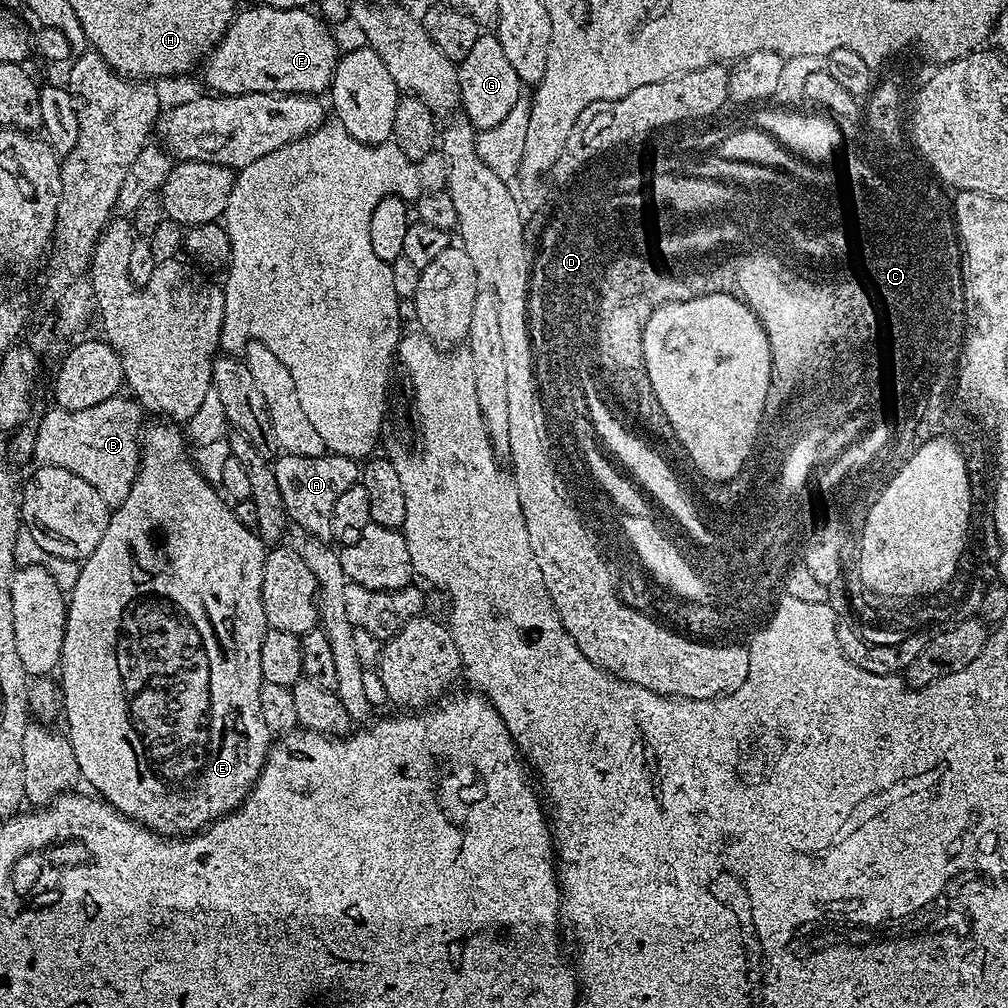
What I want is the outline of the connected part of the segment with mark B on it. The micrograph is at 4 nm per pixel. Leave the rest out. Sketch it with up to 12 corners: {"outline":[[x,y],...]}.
{"outline":[[118,395],[52,406],[35,459],[124,501],[140,472],[142,409]]}

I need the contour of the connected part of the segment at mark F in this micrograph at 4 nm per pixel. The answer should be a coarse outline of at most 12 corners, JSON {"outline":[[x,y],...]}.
{"outline":[[253,3],[208,53],[213,93],[327,93],[338,51],[306,8]]}

